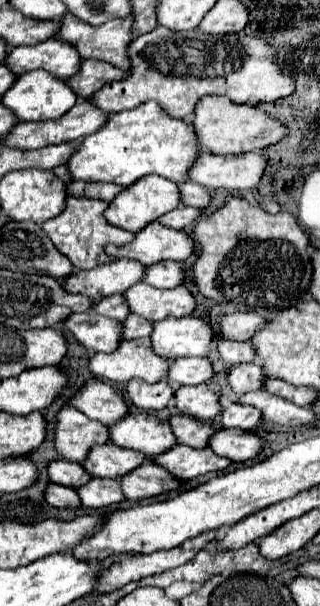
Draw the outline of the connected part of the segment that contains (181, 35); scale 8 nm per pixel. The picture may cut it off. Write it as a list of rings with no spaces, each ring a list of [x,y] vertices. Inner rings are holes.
[[[155,27],[139,35],[129,45],[131,69],[127,79],[105,83],[93,97],[91,105],[103,113],[117,113],[133,109],[143,101],[157,101],[161,109],[175,119],[185,119],[203,95],[227,95],[233,103],[267,103],[293,93],[295,83],[289,75],[281,73],[275,53],[261,39],[245,33],[233,35],[207,35],[197,29],[169,31]]]

